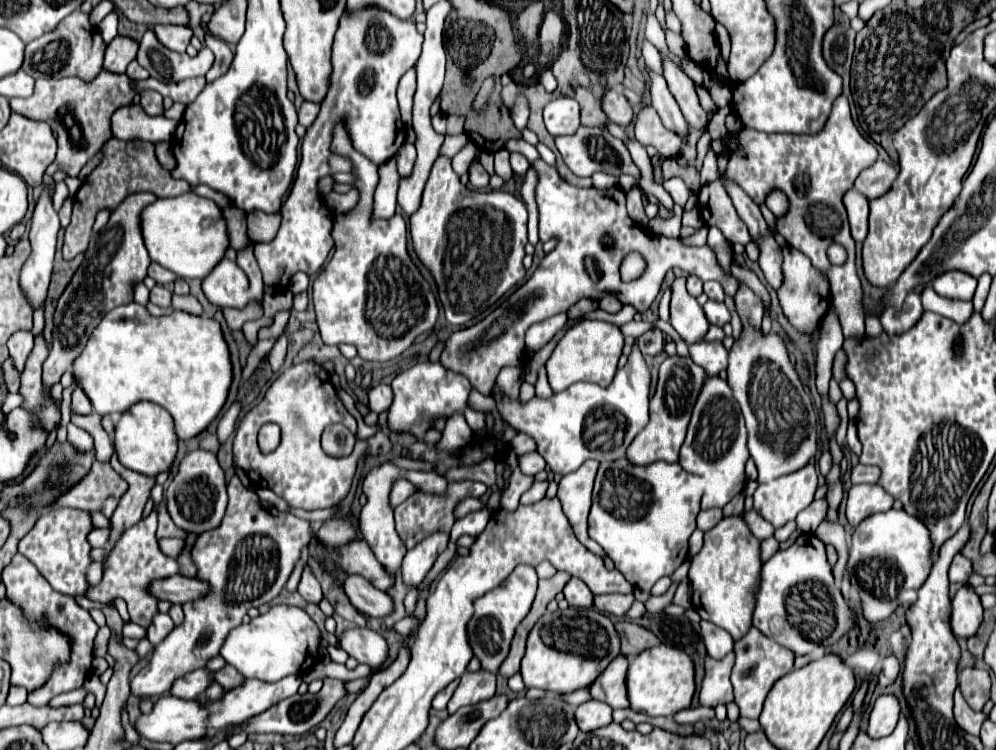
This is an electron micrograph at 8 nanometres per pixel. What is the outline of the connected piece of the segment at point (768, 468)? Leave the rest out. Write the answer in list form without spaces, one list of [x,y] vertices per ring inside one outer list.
[[[744,325],[740,339],[736,339],[730,349],[728,385],[746,419],[748,449],[758,467],[758,481],[772,481],[794,473],[816,457],[818,415],[788,357],[786,339],[782,335],[774,331],[764,335],[762,329]]]

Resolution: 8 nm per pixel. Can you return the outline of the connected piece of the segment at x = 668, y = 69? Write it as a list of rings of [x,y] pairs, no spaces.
[[[664,57],[664,77],[668,81],[668,87],[678,101],[688,125],[692,129],[704,129],[706,127],[706,111],[702,109],[698,101],[698,93],[694,87],[694,81],[682,73],[670,59]]]

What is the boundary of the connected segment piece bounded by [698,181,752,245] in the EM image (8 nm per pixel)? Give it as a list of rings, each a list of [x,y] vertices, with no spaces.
[[[714,181],[701,187],[698,200],[702,217],[708,225],[718,227],[724,237],[734,245],[734,243],[750,243],[750,235],[742,219],[736,215],[736,209],[726,195],[726,189],[720,181]]]

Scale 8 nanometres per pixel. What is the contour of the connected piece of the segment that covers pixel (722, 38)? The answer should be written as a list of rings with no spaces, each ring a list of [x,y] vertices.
[[[715,22],[715,23],[716,23],[715,32],[716,32],[717,40],[720,45],[721,54],[723,56],[724,61],[727,64],[729,60],[730,48],[731,48],[730,37],[729,37],[728,31],[722,24],[718,22]]]

